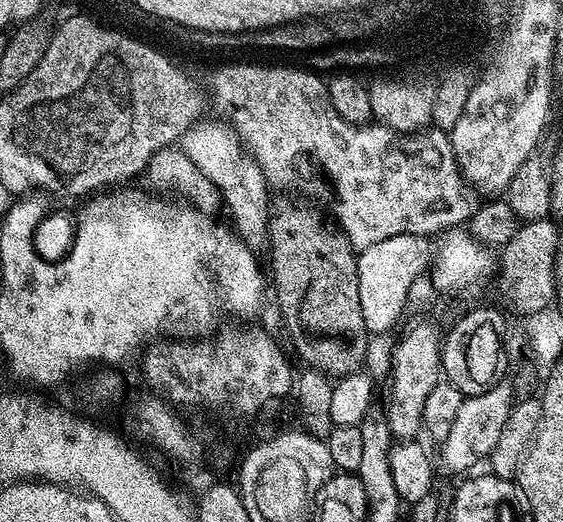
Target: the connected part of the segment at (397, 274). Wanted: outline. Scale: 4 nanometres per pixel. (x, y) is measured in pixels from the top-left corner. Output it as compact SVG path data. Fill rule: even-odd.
M408 233L391 235L391 239L383 239L383 243L371 243L371 247L360 250L357 259L359 307L363 307L363 323L370 334L390 332L401 312L407 309L411 283L426 272L429 244L430 238Z

